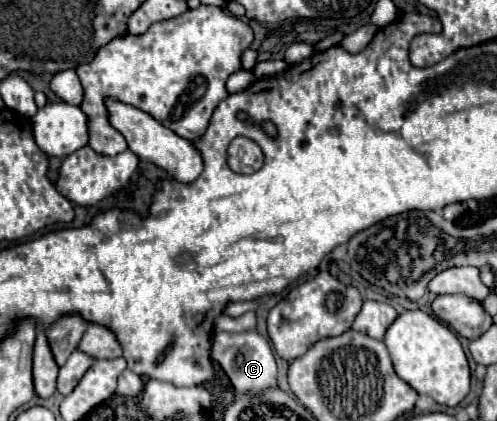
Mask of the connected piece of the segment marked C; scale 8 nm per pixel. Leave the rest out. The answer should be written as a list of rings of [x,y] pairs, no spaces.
[[[245,330],[239,334],[231,332],[215,332],[211,344],[211,358],[221,364],[225,374],[229,376],[233,388],[237,392],[251,392],[251,390],[265,390],[277,386],[277,364],[271,352],[269,342],[257,330]]]

